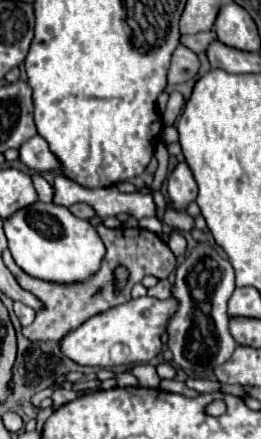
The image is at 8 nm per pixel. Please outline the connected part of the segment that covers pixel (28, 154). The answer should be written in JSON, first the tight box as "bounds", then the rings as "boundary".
{"bounds":[19,134,61,172],"boundary":[[[39,134],[29,138],[29,142],[25,142],[21,148],[19,148],[21,156],[19,160],[31,168],[31,170],[37,170],[37,172],[49,172],[49,170],[57,170],[61,168],[59,164],[59,158],[49,150],[49,144],[45,142],[45,138],[41,138]]]}

